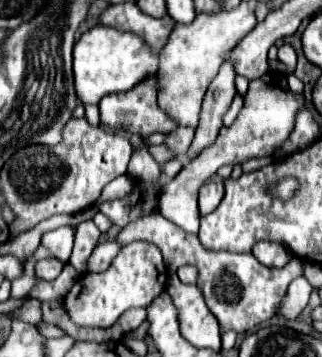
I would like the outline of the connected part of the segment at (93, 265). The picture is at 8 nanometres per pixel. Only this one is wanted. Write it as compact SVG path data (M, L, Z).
M104 241L104 243L100 243L94 249L94 253L92 253L90 261L88 261L88 271L94 271L94 273L106 271L110 267L110 263L114 261L114 257L120 253L120 249L122 249L122 245L118 241Z

